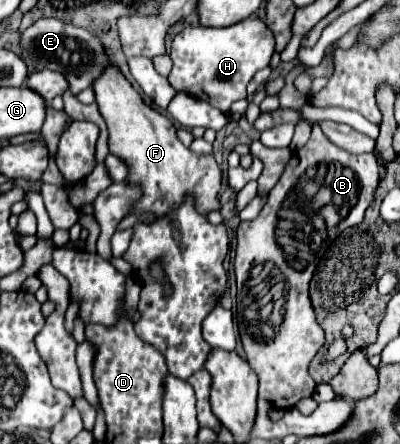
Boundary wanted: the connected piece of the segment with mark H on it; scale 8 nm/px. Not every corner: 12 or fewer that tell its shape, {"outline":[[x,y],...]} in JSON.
{"outline":[[258,17],[186,27],[172,41],[176,91],[228,113],[268,67]]}

